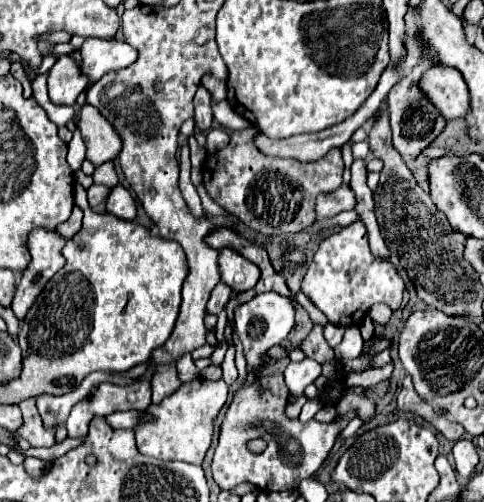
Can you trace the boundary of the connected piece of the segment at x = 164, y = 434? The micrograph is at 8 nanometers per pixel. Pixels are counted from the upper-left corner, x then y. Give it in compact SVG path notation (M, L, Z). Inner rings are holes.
M195 378L193 382L181 384L171 396L167 396L159 406L151 406L147 412L155 416L153 422L139 424L135 428L137 448L145 456L159 460L183 460L191 464L201 464L205 452L213 438L213 420L227 400L227 384L223 380L211 382L205 378Z

